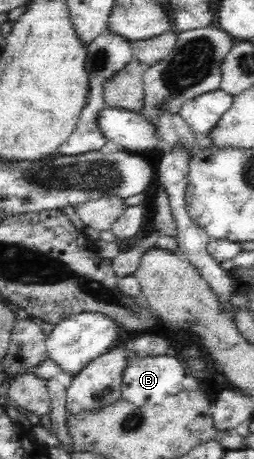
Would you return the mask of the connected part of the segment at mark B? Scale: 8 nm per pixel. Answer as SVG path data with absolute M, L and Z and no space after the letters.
M164 355L136 356L126 363L125 373L122 375L121 397L141 408L143 404L161 404L168 396L178 395L184 390L182 381L185 378L185 368L177 357Z

